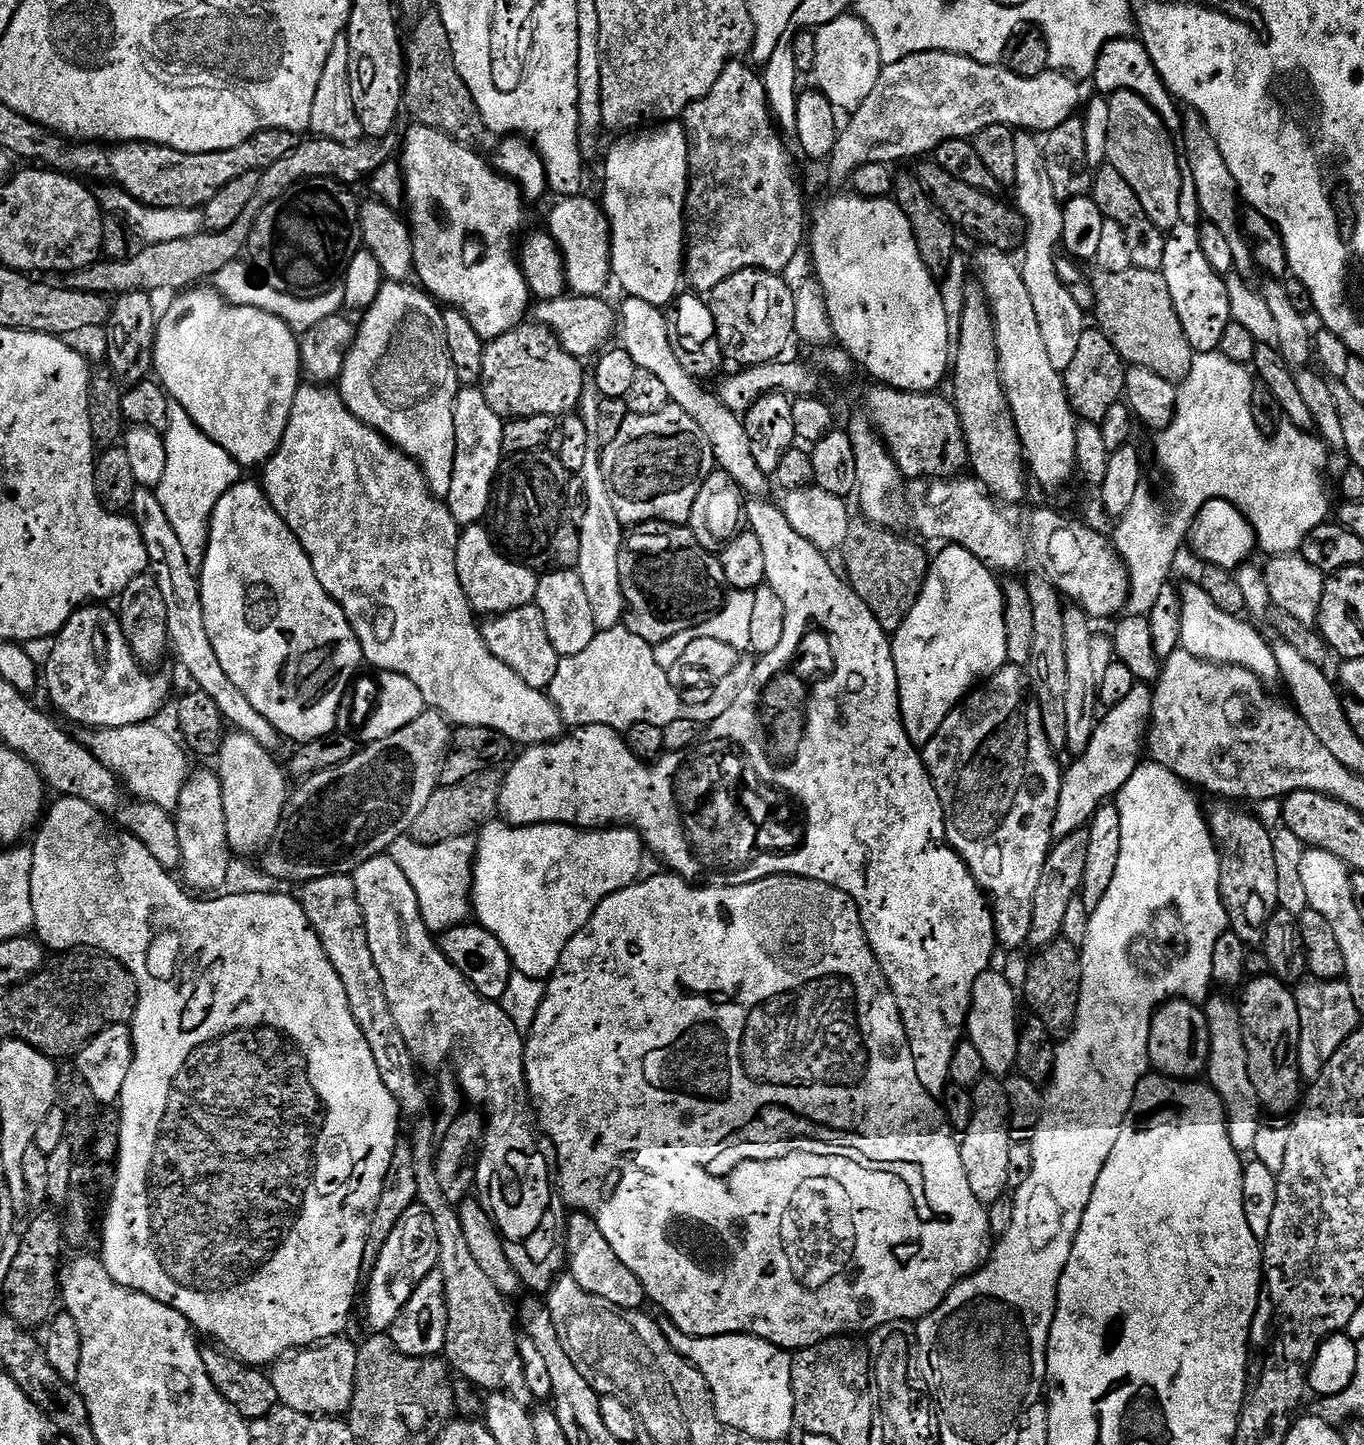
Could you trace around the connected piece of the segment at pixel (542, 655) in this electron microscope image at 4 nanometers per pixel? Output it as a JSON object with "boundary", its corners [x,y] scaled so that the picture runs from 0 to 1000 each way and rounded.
{"boundary":[[[392,417],[386,418],[382,421],[377,421],[373,424],[367,424],[354,430],[353,437],[356,447],[362,453],[362,455],[368,455],[386,475],[391,475],[401,478],[403,472],[406,472],[406,466],[409,466],[409,458],[411,452],[408,452],[408,446],[400,439],[400,430],[397,428],[396,421]]]}

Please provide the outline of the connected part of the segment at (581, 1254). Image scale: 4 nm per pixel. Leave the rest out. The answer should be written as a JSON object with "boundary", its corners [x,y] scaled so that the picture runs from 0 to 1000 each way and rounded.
{"boundary":[[[420,838],[419,842],[415,844],[415,878],[433,896],[438,896],[438,898],[444,898],[444,901],[450,901],[450,904],[458,907],[469,905],[474,902],[472,891],[465,884],[462,876],[456,876],[453,868],[450,868],[450,862],[444,860],[444,854],[435,846],[430,839]]]}

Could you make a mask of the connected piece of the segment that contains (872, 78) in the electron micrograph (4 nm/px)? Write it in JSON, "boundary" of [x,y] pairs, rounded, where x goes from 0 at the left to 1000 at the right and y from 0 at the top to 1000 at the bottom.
{"boundary":[[[627,10],[611,12],[610,15],[606,15],[602,19],[598,20],[597,23],[598,25],[598,60],[609,71],[611,75],[617,78],[628,78],[644,56],[647,46],[644,30],[641,29],[636,19]]]}

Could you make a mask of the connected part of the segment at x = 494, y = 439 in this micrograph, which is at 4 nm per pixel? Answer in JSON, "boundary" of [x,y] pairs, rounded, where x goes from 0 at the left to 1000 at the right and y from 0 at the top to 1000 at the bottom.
{"boundary":[[[338,268],[333,278],[333,331],[330,334],[330,342],[327,344],[327,348],[335,363],[352,363],[357,358],[361,333],[364,331],[364,326],[367,325],[367,318],[371,316],[370,295],[370,291],[362,287],[362,284],[359,284],[359,278],[356,278],[351,268]]]}

